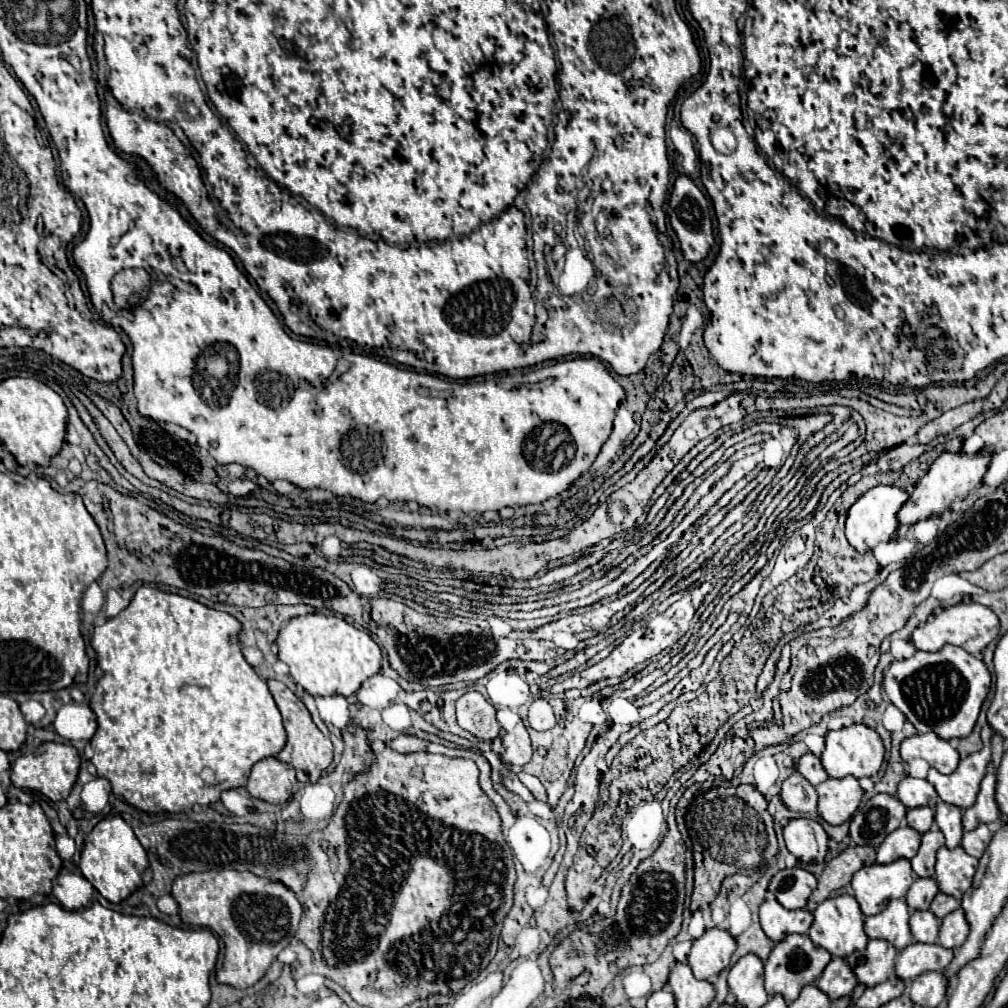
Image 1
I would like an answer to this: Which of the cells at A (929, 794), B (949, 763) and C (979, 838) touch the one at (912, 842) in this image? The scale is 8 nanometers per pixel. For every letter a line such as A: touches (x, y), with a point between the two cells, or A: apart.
A: apart
B: apart
C: apart

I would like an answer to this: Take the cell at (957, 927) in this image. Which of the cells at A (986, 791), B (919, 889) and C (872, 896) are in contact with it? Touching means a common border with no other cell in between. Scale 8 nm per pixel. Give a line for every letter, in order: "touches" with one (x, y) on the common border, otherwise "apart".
A: apart
B: apart
C: apart

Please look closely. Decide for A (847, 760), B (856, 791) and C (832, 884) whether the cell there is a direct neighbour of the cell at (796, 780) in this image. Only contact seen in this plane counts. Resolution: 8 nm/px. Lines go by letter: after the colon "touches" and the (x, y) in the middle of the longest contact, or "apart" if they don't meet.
A: apart
B: touches (817, 797)
C: apart

